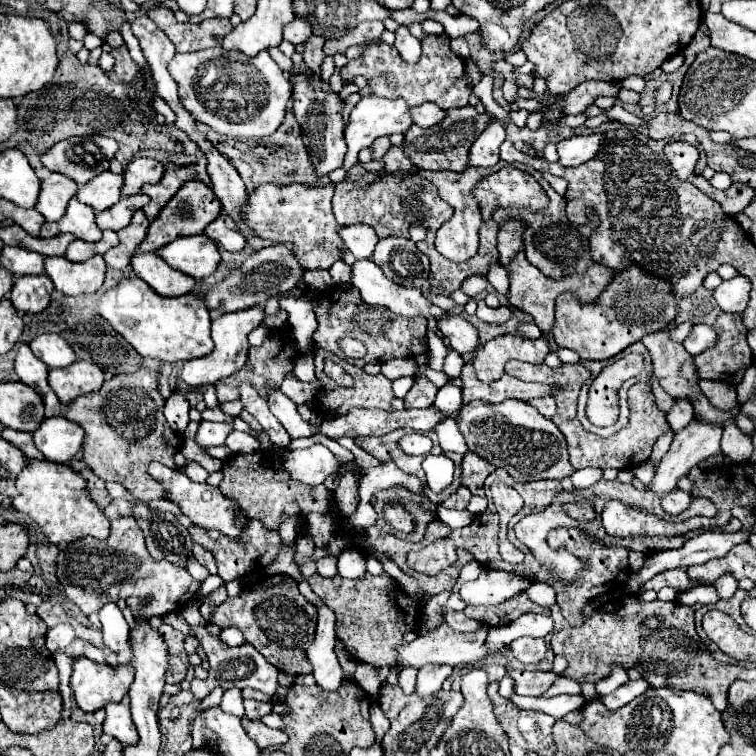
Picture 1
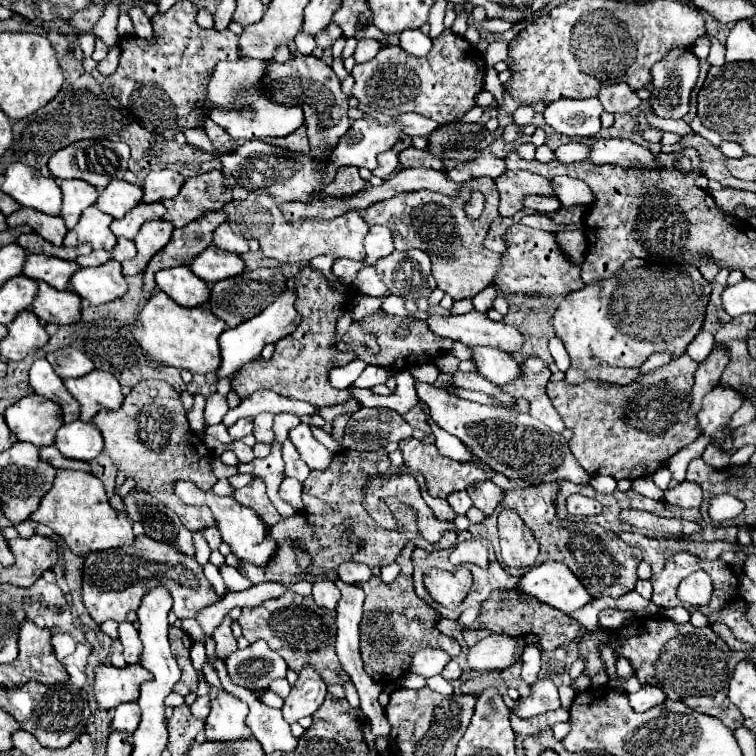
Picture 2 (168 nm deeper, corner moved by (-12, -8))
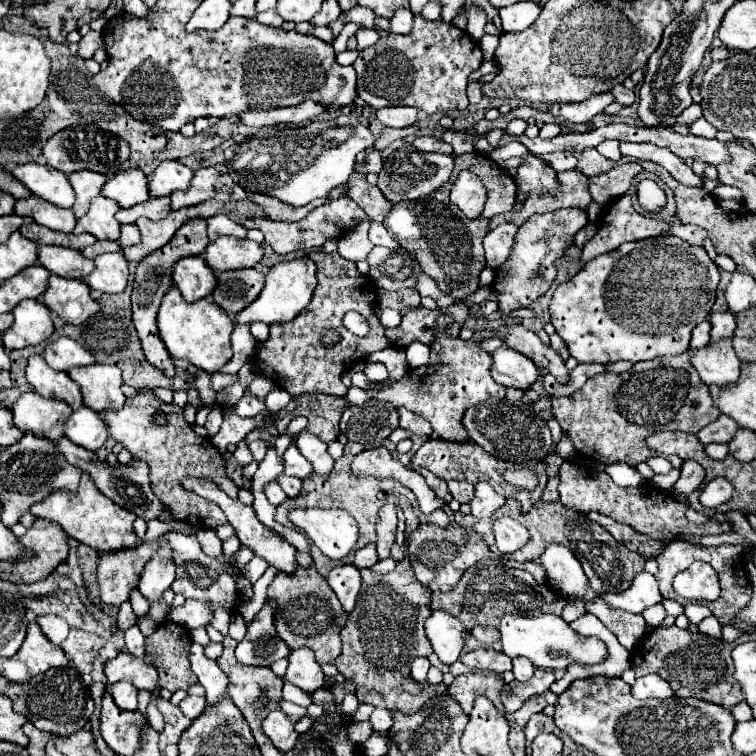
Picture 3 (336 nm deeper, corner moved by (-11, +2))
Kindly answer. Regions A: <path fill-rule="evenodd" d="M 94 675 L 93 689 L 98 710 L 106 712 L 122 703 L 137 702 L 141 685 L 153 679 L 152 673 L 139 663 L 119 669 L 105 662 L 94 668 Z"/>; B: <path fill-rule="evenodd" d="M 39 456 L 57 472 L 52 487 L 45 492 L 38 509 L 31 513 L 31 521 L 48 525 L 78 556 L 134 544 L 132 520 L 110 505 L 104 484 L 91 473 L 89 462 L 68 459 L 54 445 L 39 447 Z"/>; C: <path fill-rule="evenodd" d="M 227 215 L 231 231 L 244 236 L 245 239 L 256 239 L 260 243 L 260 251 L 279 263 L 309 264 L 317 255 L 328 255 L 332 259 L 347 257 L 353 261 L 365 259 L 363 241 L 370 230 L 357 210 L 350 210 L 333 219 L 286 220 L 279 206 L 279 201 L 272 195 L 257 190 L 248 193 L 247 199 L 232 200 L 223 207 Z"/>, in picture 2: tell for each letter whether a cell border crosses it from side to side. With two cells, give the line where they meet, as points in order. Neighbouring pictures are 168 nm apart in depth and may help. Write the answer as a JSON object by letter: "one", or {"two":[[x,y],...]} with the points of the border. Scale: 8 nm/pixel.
{"A":"one","B":{"two":[[57,470],[59,468],[66,468],[90,472]]},"C":"one"}

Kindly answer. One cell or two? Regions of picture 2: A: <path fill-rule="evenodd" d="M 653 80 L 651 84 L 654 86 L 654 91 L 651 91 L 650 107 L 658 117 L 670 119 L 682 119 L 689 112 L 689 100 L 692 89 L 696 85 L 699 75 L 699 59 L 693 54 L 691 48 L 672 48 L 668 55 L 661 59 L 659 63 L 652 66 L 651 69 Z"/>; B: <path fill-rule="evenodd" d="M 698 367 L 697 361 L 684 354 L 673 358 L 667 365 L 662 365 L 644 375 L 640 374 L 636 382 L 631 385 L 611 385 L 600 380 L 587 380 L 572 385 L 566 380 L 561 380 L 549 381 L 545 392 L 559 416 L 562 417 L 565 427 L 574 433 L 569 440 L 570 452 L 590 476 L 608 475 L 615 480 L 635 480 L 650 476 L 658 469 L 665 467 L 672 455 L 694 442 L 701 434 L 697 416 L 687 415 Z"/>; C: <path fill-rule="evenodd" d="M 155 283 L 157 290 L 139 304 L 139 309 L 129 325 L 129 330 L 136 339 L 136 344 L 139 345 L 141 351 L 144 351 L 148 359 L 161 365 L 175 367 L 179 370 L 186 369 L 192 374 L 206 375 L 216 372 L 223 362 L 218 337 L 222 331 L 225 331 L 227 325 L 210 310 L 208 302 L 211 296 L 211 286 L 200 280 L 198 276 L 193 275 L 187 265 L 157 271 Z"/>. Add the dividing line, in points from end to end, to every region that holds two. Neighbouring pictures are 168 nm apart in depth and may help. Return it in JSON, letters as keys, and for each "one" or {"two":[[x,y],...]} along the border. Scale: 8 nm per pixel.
{"A":"one","B":"one","C":{"two":[[157,290],[162,290],[183,306],[198,306],[207,303]]}}

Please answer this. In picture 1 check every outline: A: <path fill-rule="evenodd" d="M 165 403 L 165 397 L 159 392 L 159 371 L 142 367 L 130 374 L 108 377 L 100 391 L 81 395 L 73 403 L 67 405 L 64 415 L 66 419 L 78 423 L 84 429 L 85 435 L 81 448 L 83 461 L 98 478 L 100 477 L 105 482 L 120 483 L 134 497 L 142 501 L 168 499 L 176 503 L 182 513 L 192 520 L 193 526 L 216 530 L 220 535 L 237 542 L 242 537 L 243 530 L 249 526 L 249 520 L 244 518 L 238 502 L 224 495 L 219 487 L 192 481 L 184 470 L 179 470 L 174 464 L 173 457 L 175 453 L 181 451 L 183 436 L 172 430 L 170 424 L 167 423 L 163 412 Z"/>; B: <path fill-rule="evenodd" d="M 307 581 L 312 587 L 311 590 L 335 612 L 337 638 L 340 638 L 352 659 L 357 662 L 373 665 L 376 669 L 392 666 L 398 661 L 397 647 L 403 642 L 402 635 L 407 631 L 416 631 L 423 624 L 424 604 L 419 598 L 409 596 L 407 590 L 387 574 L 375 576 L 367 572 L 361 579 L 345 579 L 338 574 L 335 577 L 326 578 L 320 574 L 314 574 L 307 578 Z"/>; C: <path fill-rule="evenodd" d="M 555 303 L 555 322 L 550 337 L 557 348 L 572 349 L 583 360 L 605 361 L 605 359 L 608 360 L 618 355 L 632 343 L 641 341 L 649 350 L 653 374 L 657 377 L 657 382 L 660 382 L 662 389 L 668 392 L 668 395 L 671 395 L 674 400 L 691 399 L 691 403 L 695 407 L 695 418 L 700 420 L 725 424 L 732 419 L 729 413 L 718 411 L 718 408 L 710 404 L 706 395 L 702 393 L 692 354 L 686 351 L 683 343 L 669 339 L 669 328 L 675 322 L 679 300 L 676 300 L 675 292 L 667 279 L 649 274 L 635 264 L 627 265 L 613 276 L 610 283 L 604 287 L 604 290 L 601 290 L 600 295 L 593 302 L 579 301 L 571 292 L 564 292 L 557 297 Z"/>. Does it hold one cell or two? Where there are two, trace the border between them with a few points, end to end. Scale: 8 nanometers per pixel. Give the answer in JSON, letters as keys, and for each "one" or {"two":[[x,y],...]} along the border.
{"A":{"two":[[178,470],[158,461],[153,461],[148,466],[148,473],[164,487],[167,498]]},"B":"one","C":{"two":[[668,328],[647,334],[641,340]]}}

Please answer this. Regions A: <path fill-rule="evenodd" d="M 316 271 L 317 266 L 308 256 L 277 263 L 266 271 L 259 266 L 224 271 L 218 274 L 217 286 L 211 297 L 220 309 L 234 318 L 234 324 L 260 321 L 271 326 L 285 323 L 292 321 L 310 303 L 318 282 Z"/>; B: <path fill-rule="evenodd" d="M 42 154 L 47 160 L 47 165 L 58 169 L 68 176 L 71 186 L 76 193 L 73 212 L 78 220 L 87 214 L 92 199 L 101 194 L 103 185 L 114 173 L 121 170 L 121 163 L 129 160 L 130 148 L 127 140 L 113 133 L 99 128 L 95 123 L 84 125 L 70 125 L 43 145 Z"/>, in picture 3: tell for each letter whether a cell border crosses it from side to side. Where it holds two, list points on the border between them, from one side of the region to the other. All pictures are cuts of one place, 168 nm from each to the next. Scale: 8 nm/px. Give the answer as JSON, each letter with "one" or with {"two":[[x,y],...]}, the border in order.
{"A":{"two":[[265,271],[264,284],[261,291],[234,318]]},"B":{"two":[[67,175],[74,170],[87,169],[103,172],[109,176]]}}

